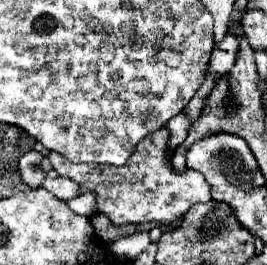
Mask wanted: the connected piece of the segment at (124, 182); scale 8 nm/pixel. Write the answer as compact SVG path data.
M160 128L140 146L136 146L136 154L128 158L124 166L103 164L68 162L62 154L50 152L48 160L56 168L60 176L66 176L80 186L80 194L94 192L98 212L106 214L114 224L144 224L144 222L162 222L172 224L182 218L190 206L198 202L210 200L210 186L200 172L186 170L184 174L174 174L170 156L166 156L166 142L168 142L168 128Z

